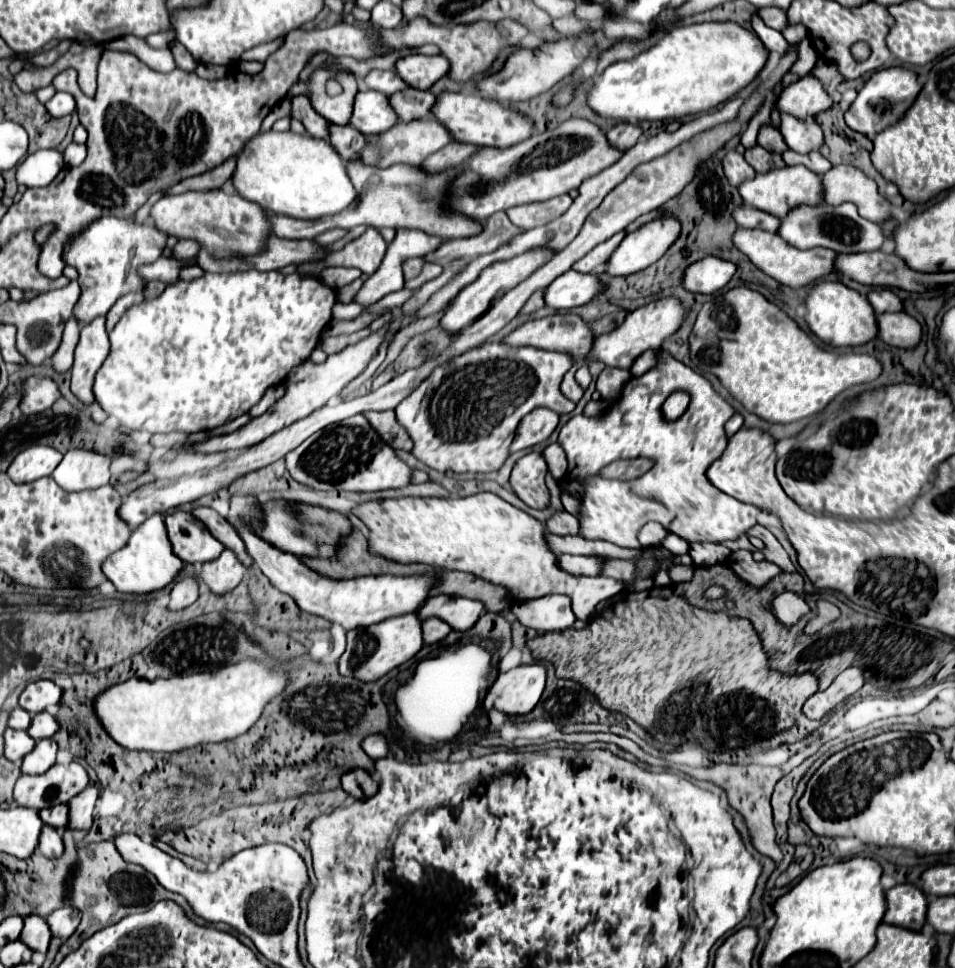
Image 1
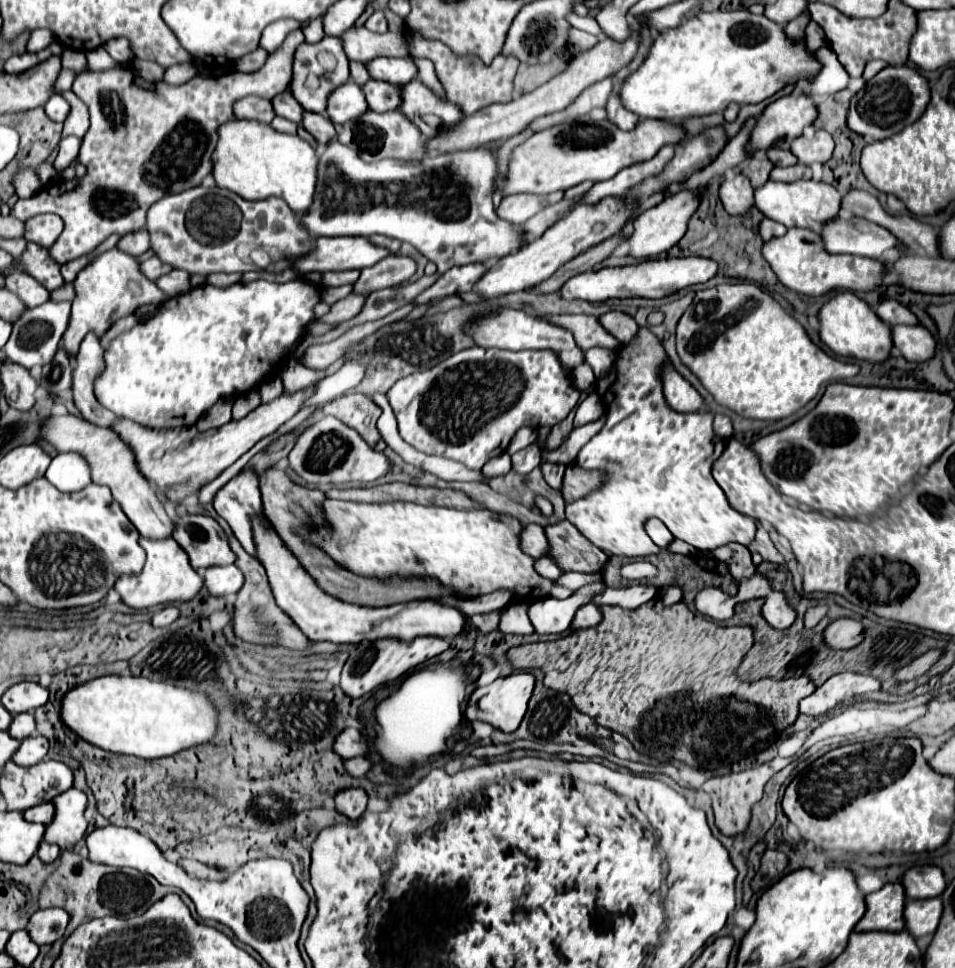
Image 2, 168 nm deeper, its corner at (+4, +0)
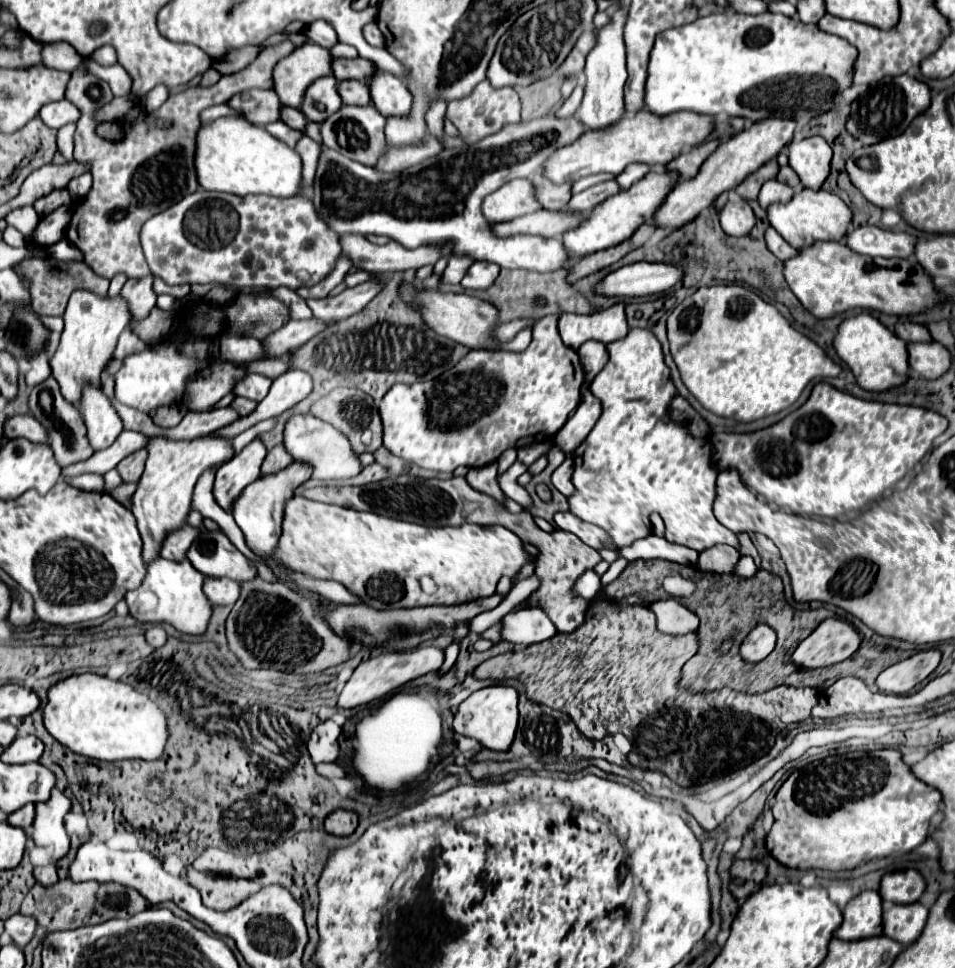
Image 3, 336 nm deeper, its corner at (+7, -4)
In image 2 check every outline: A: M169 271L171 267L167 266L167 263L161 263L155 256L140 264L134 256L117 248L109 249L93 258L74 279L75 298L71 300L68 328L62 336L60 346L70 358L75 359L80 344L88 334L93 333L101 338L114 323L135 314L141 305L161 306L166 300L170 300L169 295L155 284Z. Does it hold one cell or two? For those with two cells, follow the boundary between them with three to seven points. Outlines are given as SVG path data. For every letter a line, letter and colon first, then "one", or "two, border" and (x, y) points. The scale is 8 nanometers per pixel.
A: two, border (140, 264), (139, 271), (154, 283)

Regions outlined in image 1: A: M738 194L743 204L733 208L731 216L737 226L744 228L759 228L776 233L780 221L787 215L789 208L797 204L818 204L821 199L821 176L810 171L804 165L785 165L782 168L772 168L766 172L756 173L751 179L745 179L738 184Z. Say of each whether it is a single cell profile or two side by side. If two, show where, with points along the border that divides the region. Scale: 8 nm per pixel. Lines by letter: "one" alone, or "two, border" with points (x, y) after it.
A: two, border (743, 204), (745, 203), (769, 212), (780, 219)

